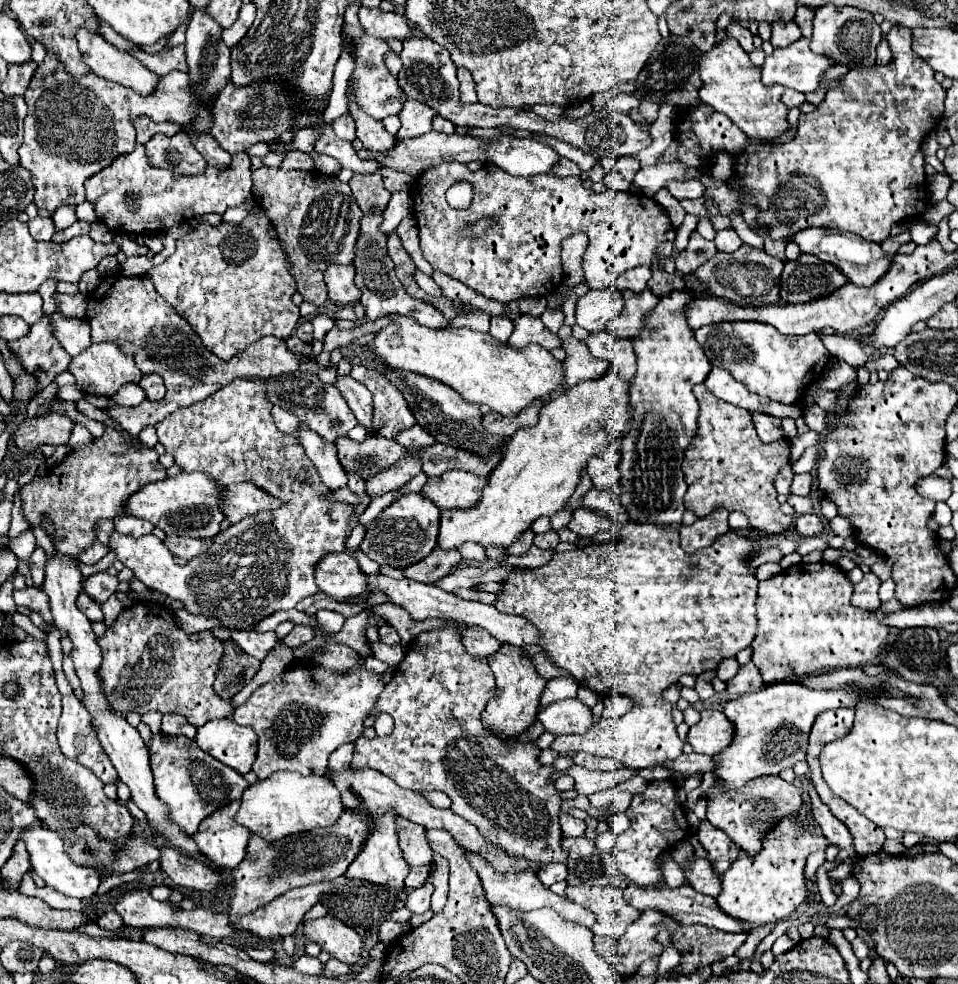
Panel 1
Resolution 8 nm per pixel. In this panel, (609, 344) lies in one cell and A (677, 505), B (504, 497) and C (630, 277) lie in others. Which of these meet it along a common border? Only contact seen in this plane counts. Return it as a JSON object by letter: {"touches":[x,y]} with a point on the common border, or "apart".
{"A":{"touches":[636,360]},"B":{"touches":[620,373]},"C":"apart"}

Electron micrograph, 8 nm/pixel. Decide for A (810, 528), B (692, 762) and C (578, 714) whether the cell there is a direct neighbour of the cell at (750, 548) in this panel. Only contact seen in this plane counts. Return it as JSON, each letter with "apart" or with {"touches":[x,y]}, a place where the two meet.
{"A":"apart","B":{"touches":[673,759]},"C":{"touches":[576,734]}}

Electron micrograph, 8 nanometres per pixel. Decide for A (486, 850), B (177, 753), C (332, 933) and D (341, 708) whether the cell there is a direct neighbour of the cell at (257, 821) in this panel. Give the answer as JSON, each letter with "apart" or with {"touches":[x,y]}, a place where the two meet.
{"A":{"touches":[338,790]},"B":{"touches":[243,792]},"C":"apart","D":{"touches":[293,771]}}

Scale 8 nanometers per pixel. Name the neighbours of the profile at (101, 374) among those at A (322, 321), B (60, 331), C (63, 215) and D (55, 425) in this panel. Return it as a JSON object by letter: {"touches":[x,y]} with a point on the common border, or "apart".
{"A":"apart","B":{"touches":[82,351]},"C":"apart","D":"apart"}

